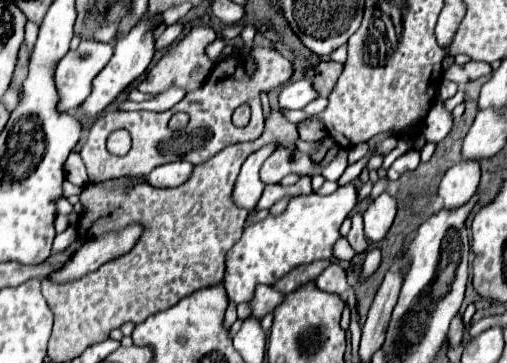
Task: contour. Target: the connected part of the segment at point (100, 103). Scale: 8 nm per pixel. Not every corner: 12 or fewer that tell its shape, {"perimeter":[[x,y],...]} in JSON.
{"perimeter":[[148,16],[132,28],[80,104],[100,116],[154,56]]}

